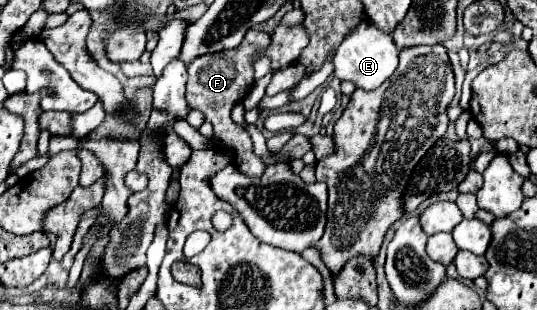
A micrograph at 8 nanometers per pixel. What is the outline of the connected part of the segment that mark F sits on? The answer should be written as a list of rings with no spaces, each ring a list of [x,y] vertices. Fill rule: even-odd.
[[[250,29],[236,49],[226,49],[226,51],[218,51],[218,53],[200,55],[188,65],[188,85],[186,85],[188,107],[198,109],[198,111],[204,113],[206,121],[210,121],[216,129],[216,141],[218,143],[228,143],[228,147],[236,149],[236,155],[238,155],[236,165],[246,175],[252,175],[252,177],[262,175],[266,165],[262,163],[260,157],[254,155],[250,135],[244,129],[238,129],[238,125],[230,119],[230,111],[254,87],[254,55],[264,51],[270,45],[270,39],[272,39],[270,33]]]

